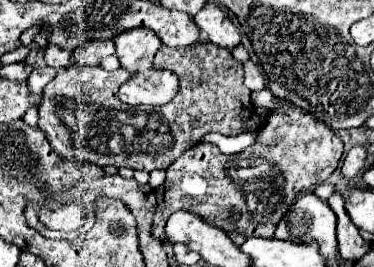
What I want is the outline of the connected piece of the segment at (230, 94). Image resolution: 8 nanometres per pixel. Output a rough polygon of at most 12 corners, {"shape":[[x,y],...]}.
{"shape":[[162,45],[178,95],[140,115],[128,71],[46,85],[38,127],[62,159],[168,169],[208,131],[246,133],[242,65]]}

